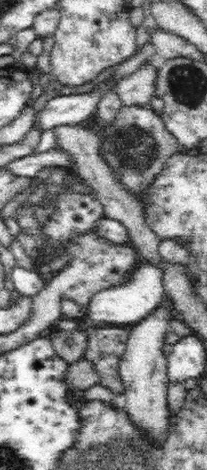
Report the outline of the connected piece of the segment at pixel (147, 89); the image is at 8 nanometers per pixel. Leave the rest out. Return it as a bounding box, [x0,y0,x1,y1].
[116,60,158,104]

